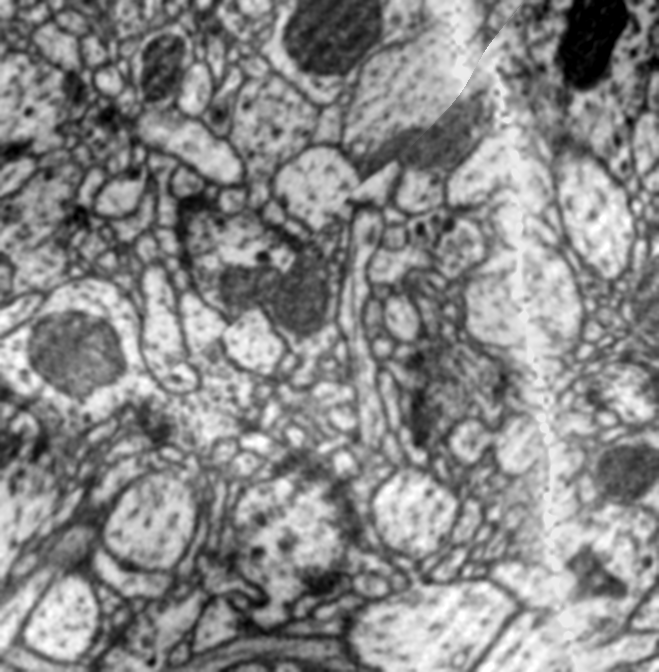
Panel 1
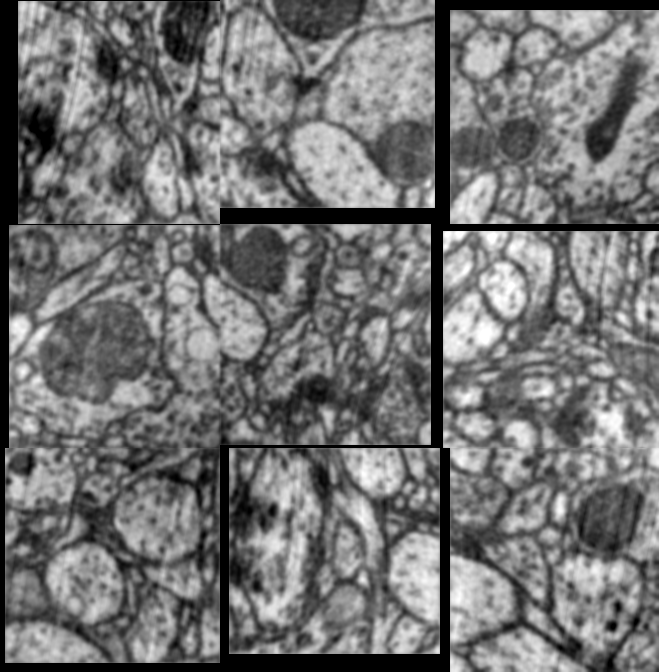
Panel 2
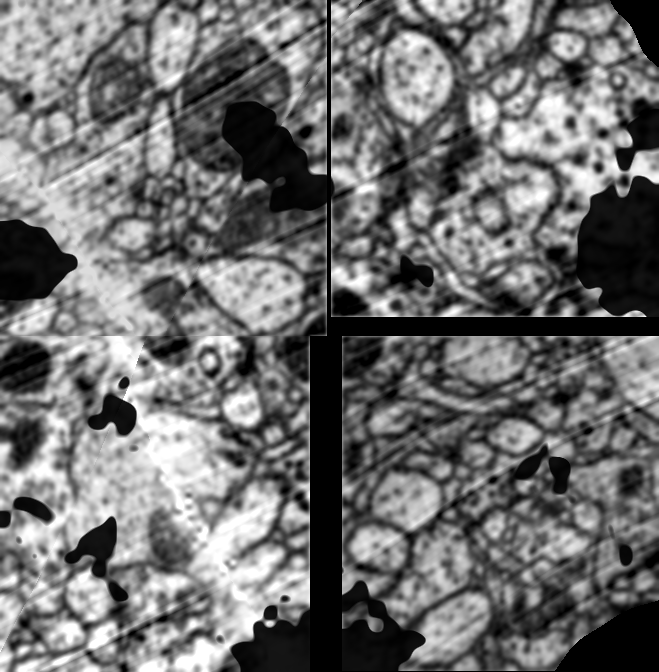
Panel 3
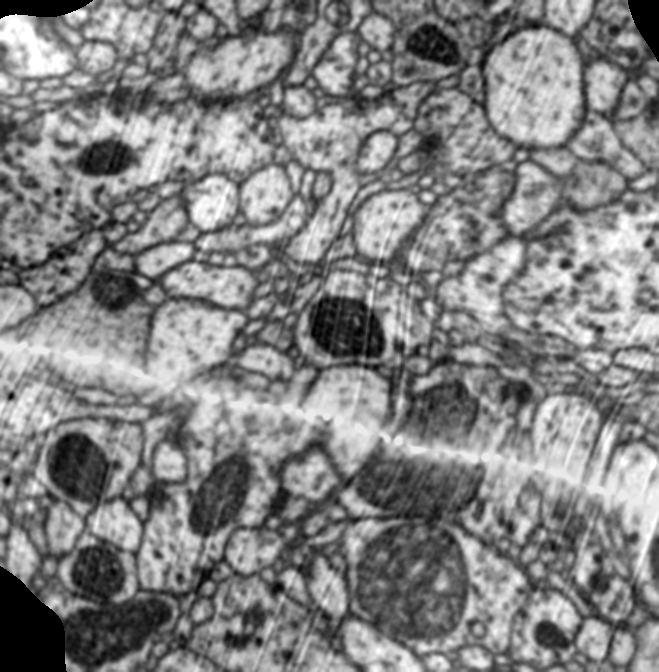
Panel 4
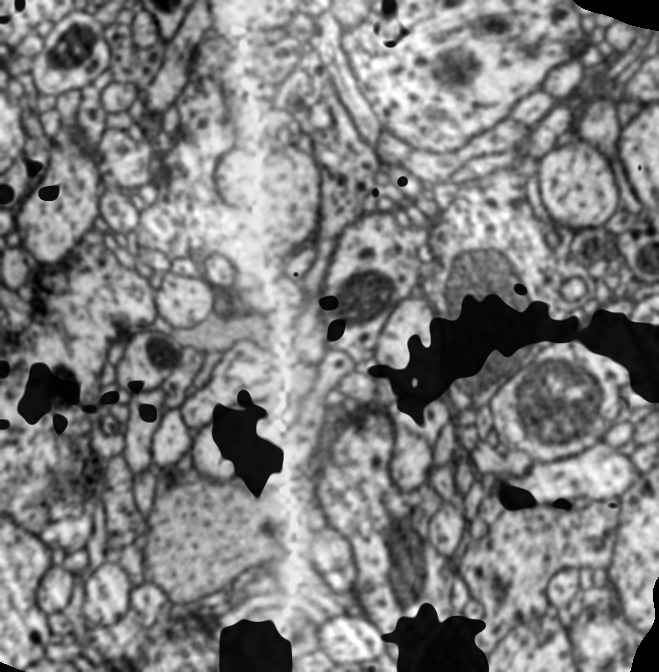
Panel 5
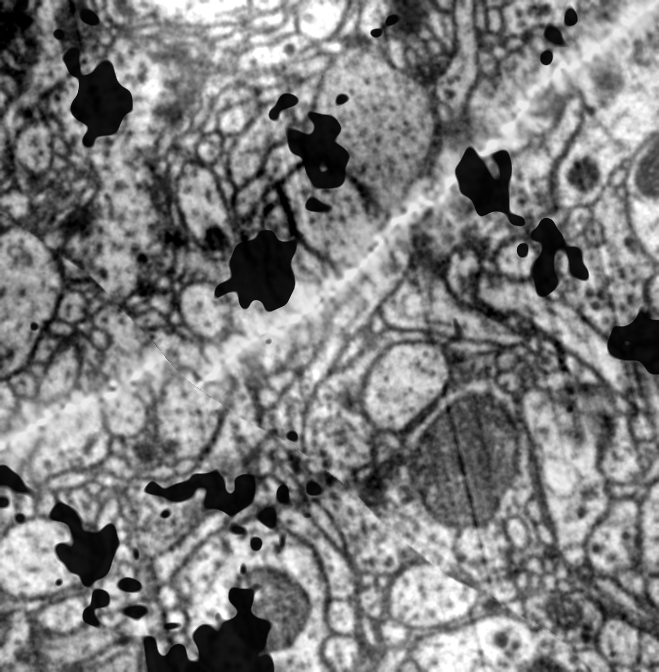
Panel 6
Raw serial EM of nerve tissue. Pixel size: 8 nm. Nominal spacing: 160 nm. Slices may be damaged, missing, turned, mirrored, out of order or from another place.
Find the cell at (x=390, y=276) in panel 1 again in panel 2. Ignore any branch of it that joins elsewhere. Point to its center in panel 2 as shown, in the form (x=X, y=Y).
(x=347, y=282)

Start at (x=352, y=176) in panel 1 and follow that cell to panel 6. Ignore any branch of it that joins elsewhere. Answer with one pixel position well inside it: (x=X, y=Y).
(x=331, y=215)

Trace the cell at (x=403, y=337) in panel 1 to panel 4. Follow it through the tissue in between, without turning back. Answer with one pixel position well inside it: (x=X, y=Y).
(x=334, y=136)

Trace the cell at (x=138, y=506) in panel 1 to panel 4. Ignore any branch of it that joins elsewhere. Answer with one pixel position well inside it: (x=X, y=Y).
(x=565, y=431)

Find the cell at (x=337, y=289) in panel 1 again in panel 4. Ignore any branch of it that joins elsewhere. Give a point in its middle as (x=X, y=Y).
(x=235, y=436)

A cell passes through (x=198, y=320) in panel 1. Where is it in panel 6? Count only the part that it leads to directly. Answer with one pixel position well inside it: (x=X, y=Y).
(x=405, y=379)

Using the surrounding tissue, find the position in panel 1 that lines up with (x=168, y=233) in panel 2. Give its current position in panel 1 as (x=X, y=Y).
(x=140, y=256)

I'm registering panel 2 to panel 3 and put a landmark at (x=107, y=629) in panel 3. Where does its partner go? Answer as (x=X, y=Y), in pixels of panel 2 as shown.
(x=517, y=55)

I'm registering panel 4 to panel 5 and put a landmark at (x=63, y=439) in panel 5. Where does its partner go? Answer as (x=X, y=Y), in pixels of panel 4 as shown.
(x=82, y=184)

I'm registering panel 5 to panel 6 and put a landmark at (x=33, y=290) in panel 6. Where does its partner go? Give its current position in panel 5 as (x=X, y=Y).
(x=72, y=194)

